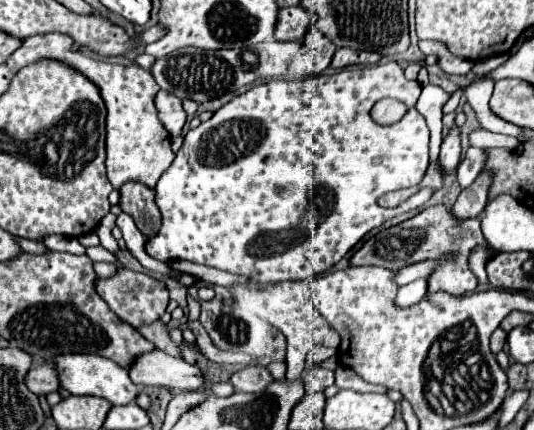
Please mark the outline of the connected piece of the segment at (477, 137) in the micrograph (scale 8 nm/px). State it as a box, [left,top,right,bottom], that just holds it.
[470,129,518,149]

